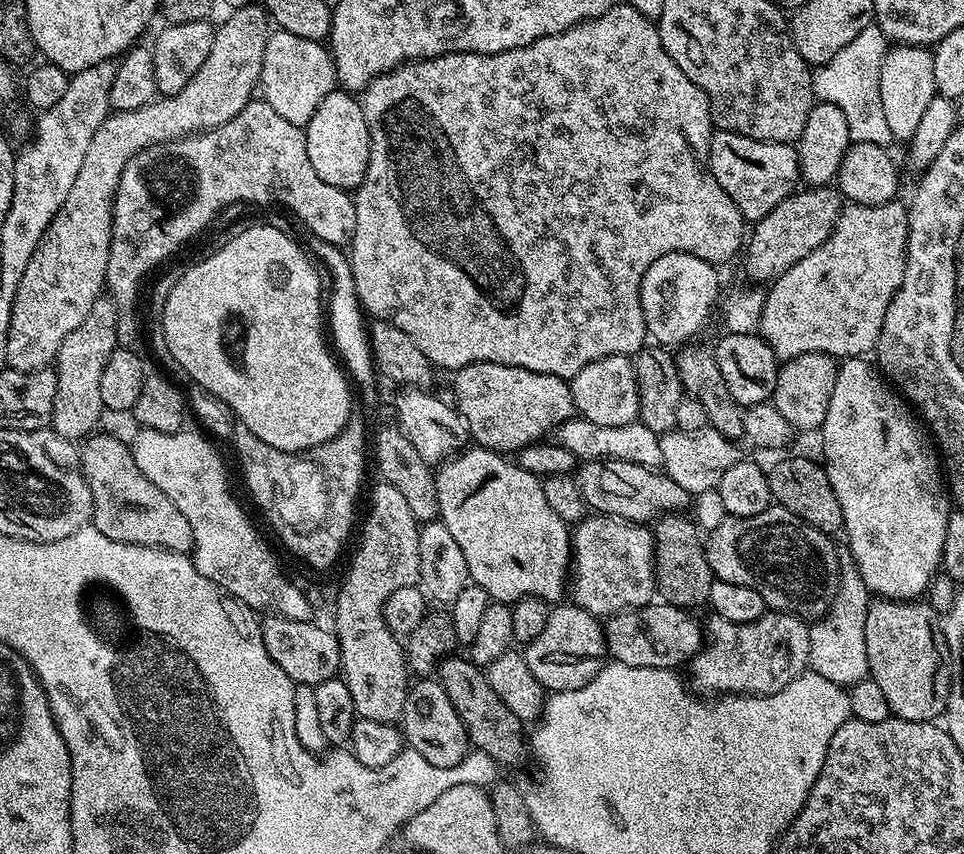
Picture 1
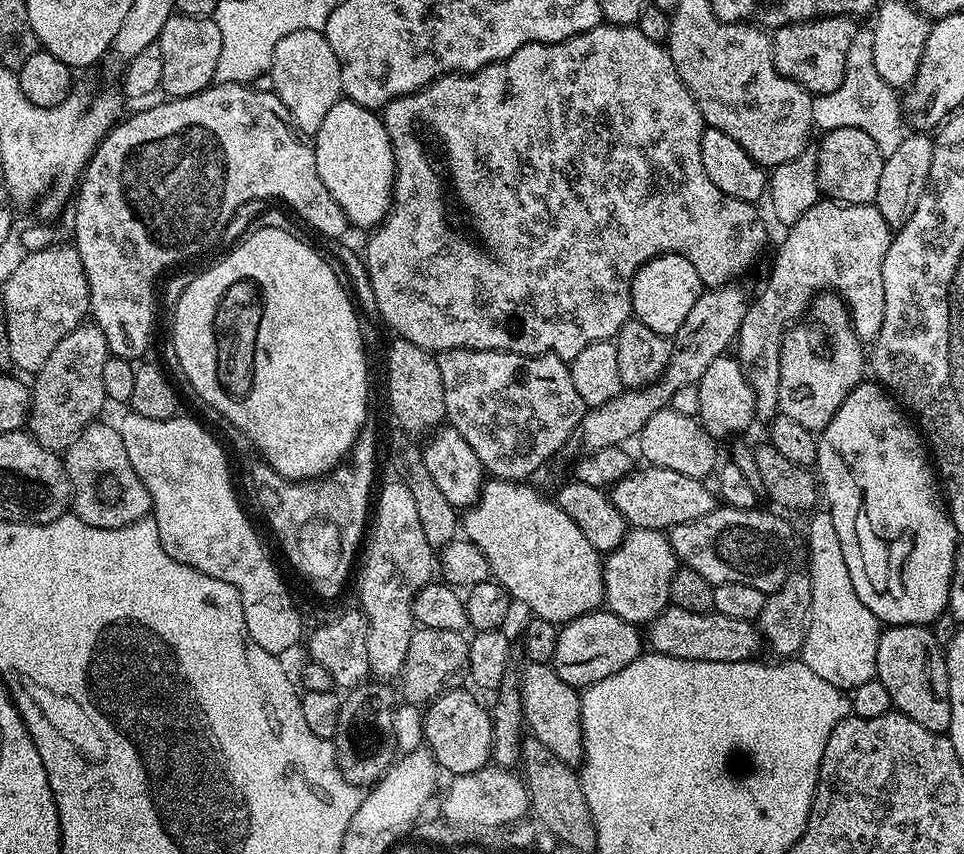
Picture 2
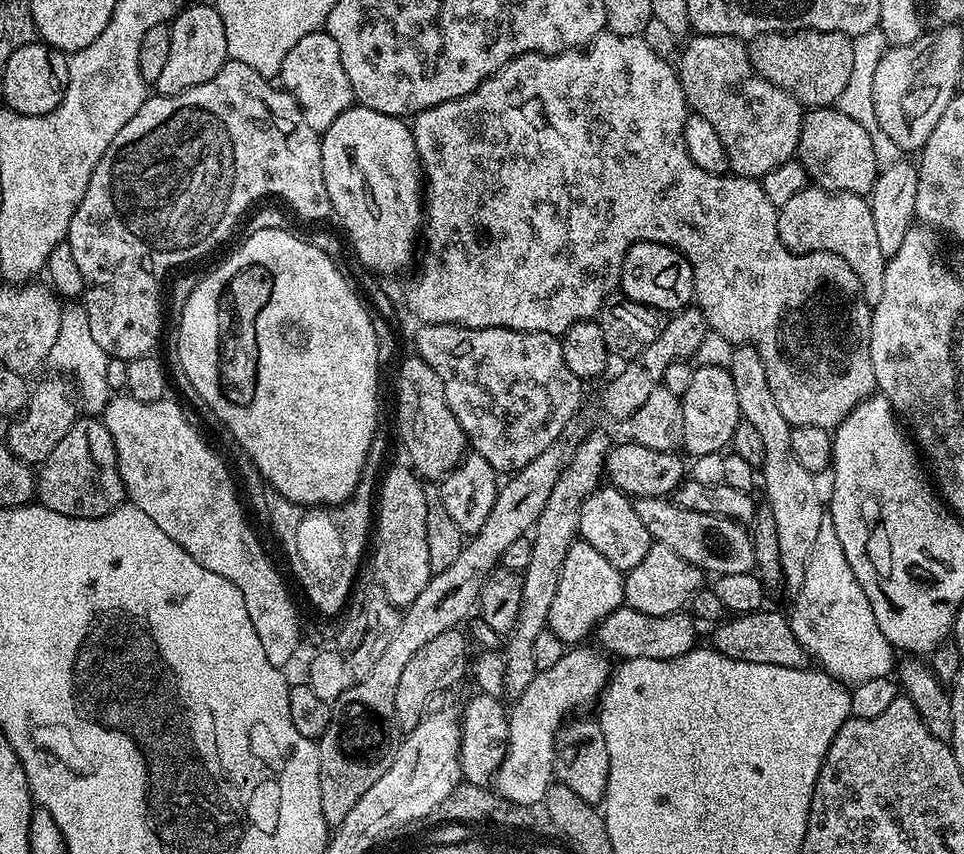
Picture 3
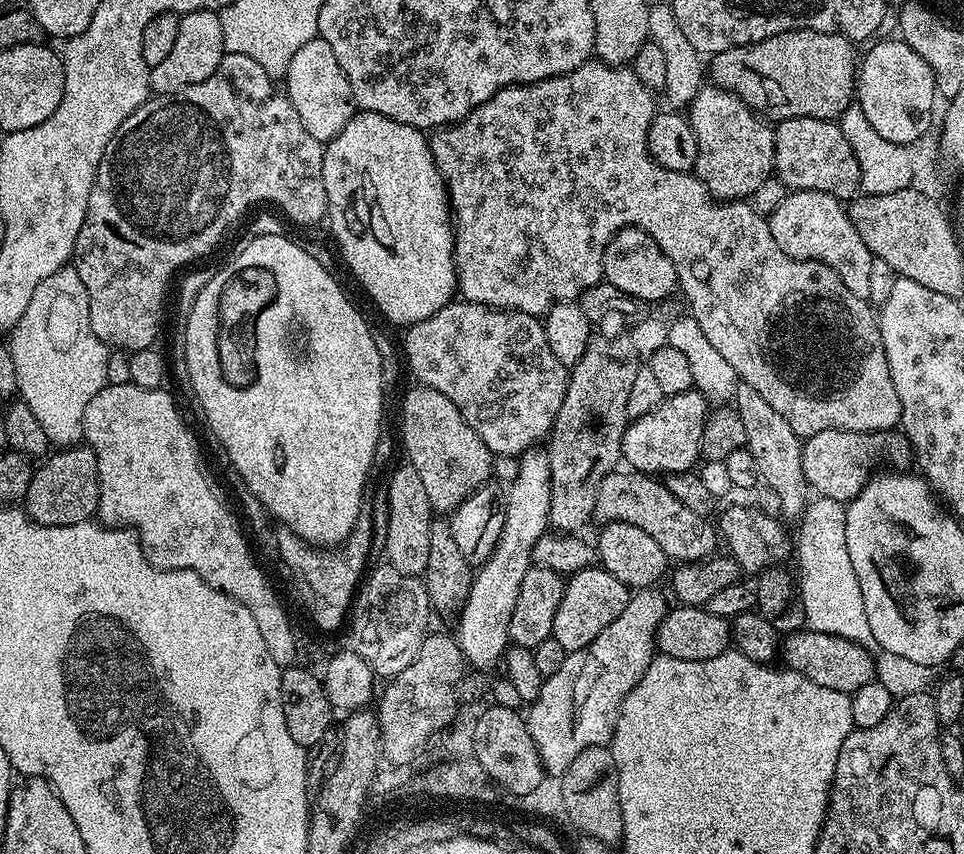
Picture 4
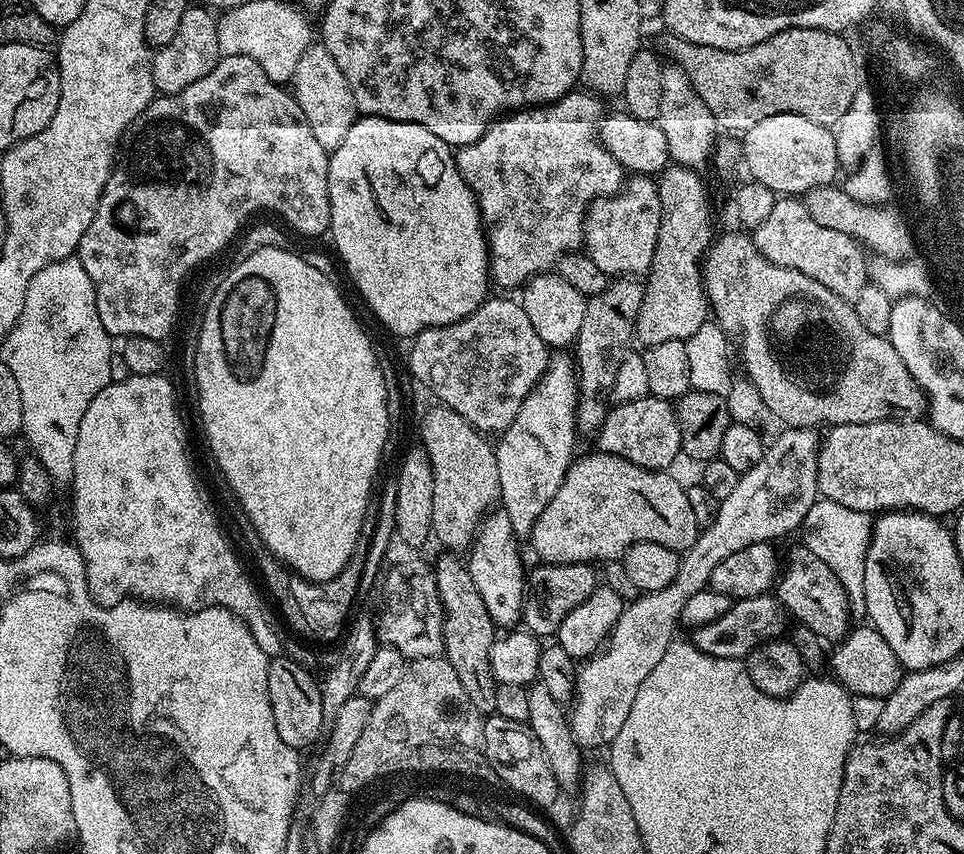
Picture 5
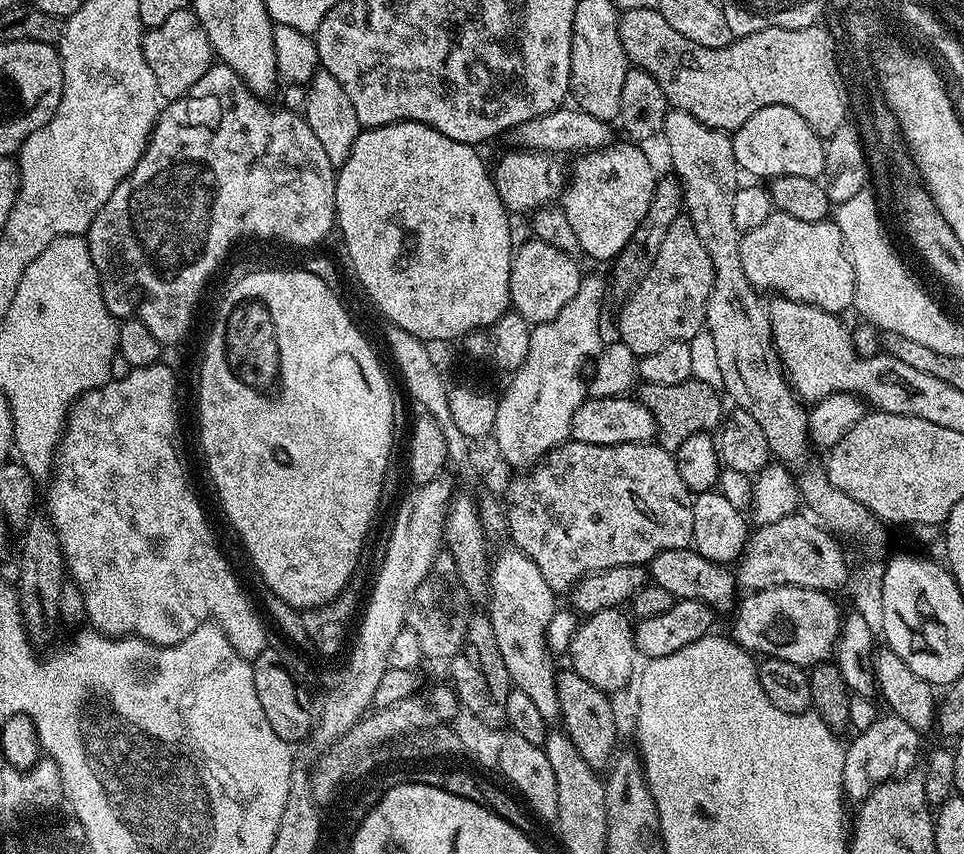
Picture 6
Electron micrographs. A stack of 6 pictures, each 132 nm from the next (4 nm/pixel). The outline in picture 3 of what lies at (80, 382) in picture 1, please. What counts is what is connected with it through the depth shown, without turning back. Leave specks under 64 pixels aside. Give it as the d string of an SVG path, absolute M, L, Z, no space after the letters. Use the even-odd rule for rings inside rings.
M60 374L53 377L53 380L44 380L37 388L35 385L31 389L28 407L9 423L12 425L8 428L7 446L21 462L29 466L39 466L46 458L50 458L58 442L66 438L70 426L74 426L78 419L78 393L73 381Z

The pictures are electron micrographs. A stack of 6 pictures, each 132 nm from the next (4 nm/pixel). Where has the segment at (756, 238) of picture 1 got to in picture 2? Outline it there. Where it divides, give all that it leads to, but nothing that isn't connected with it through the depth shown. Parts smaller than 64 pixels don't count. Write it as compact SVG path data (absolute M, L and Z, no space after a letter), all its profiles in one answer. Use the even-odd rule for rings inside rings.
M729 282L718 288L708 288L701 291L698 302L686 314L686 322L676 331L672 357L668 368L655 382L646 388L622 390L610 402L601 408L588 408L578 426L572 431L571 443L577 444L581 453L597 452L603 448L614 448L627 445L627 440L635 437L646 426L650 414L669 407L674 393L682 386L699 384L702 374L710 367L714 358L725 355L733 347L734 341L740 334L742 318L750 307L750 300L744 297L739 283Z

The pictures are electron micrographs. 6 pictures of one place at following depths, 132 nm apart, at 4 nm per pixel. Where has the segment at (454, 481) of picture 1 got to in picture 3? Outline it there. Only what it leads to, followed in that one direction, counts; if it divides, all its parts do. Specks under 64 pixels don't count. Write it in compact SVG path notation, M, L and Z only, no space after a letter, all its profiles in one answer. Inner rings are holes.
M577 539L566 554L566 562L558 578L558 594L550 605L548 627L558 634L566 646L576 646L587 636L591 637L610 614L614 614L624 604L624 576L617 568L610 566L594 546Z

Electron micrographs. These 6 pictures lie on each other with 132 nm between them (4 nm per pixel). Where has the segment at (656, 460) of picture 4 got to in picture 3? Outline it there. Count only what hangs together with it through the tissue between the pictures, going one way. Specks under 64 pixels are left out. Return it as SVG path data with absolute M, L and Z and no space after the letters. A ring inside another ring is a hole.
M724 366L697 367L690 378L690 390L680 401L680 409L684 419L683 451L688 451L692 458L723 453L731 445L734 430L742 423L731 371Z

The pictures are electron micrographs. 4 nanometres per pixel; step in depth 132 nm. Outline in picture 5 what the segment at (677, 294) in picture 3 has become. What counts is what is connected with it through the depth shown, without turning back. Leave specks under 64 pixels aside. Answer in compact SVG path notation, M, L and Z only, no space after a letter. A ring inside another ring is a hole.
M633 175L619 192L612 196L599 196L588 206L584 215L583 251L609 278L640 278L652 269L652 259L658 246L660 229L660 199L656 180L651 176Z

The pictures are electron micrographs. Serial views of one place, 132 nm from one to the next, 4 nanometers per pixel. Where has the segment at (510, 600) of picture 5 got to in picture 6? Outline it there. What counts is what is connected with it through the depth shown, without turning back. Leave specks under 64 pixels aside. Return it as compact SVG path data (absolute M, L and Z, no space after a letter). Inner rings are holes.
M507 547L497 556L495 553L490 564L492 577L488 583L490 602L486 615L494 626L494 638L498 638L498 650L502 653L502 662L506 662L509 681L522 690L522 694L530 694L542 718L552 722L559 717L560 703L556 689L558 667L554 653L548 648L547 627L558 609L558 596L546 578L542 578L542 570L534 566L521 548Z

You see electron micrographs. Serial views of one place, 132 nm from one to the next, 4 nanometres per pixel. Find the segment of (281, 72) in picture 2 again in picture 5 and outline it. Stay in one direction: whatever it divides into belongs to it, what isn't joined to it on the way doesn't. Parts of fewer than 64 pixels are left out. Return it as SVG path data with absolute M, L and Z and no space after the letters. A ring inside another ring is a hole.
M313 42L298 61L298 70L294 70L290 81L298 106L302 106L302 114L306 114L306 122L310 122L310 130L314 130L314 138L326 149L342 146L342 138L350 134L350 126L358 118L354 94L350 90L350 82L346 82L346 74L338 67L338 62L330 55L330 50L322 42Z

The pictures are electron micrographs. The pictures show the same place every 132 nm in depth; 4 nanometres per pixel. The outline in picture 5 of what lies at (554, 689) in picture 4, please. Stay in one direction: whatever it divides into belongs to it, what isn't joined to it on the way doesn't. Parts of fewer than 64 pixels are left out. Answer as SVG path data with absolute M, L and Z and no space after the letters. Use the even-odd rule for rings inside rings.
M785 427L783 431L773 444L771 441L765 447L762 462L750 466L750 470L739 477L735 489L719 501L715 516L697 536L694 546L680 556L674 582L662 586L662 590L637 595L637 600L629 599L604 647L579 665L570 721L581 749L600 748L603 744L605 747L618 738L618 730L622 730L622 722L630 715L630 706L634 706L638 686L642 686L650 670L662 662L666 646L677 639L676 628L686 602L708 587L714 566L729 554L746 550L746 546L779 541L779 536L788 536L803 525L806 510L810 510L818 498L821 437L814 428Z

